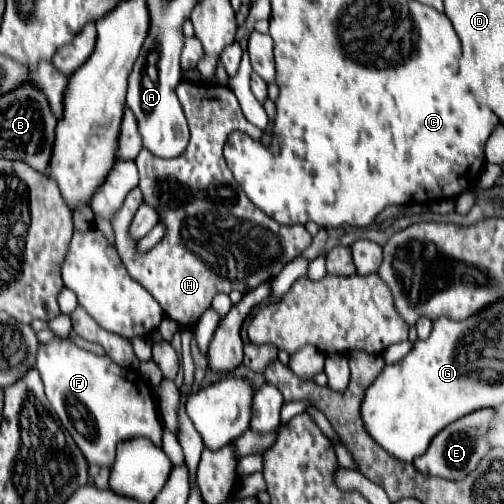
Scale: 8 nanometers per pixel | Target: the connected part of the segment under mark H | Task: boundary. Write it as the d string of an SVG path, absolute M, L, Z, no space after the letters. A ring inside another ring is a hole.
M189 80L179 82L175 92L183 106L183 112L191 130L189 146L185 148L185 154L171 160L157 158L155 154L149 154L149 150L141 148L141 152L135 158L135 164L139 168L139 178L141 178L139 188L143 190L143 198L141 198L141 190L133 188L127 194L121 210L111 220L111 224L115 230L116 250L127 272L141 286L145 286L145 290L149 290L149 294L161 304L161 308L171 320L175 320L183 328L193 328L199 322L201 314L211 306L211 300L215 294L219 292L229 294L231 290L247 292L271 280L275 274L283 270L285 264L289 264L295 256L301 256L311 246L313 236L301 224L297 226L277 224L263 210L253 206L253 202L247 198L247 194L241 190L239 184L235 186L235 178L223 158L223 144L227 136L233 130L243 130L255 140L263 136L263 130L257 130L257 126L247 122L247 118L241 114L237 96L227 86L219 86L213 82L189 82ZM143 200L149 202L151 206L157 206L157 214L161 214L161 224L165 224L167 230L161 242L155 244L149 252L126 254L126 246L129 244L133 246L131 250L135 250L135 242L129 238L127 228Z

